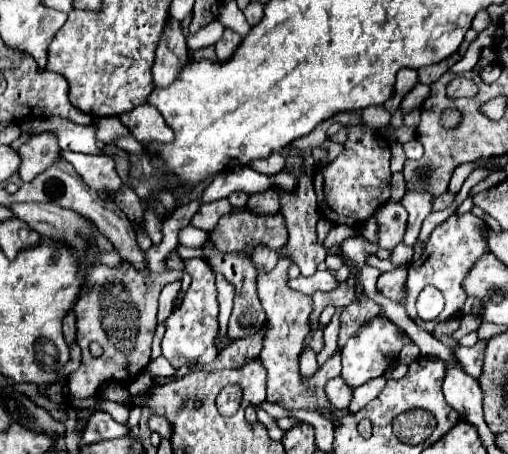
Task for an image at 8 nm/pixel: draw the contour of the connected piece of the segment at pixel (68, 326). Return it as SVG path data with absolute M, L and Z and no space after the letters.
M69 312L63 318L63 336L65 336L67 346L71 346L75 342L75 316L73 316L73 312Z

